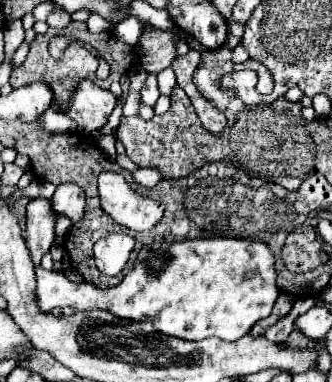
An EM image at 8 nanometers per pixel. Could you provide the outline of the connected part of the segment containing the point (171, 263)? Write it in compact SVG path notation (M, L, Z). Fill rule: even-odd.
M198 238L198 240L180 240L180 242L152 242L138 252L134 260L134 268L124 280L112 288L98 288L90 282L70 282L64 274L54 270L36 268L36 296L38 306L44 312L52 308L70 306L74 310L108 310L110 314L126 320L156 320L158 330L166 336L198 342L204 338L220 338L226 342L234 342L250 332L250 328L272 314L272 308L278 298L276 272L274 272L274 256L262 242L240 240L240 238Z

